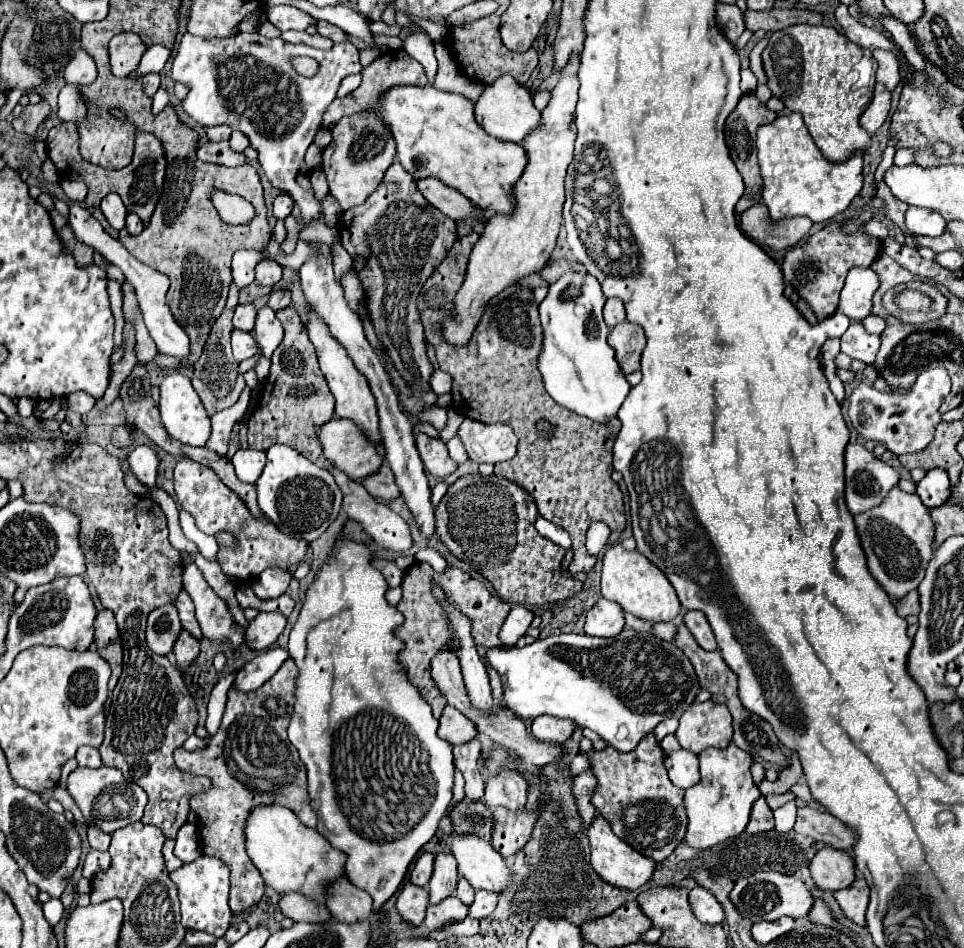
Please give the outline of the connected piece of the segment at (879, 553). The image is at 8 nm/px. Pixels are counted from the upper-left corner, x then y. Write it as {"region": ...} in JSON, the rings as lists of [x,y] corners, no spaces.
{"region":[[[896,487],[880,505],[854,515],[854,523],[868,559],[868,571],[882,585],[882,589],[892,599],[900,599],[908,591],[916,589],[924,579],[928,561],[932,559],[930,545],[934,539],[934,523],[920,497],[916,497],[916,493],[904,493]]]}

